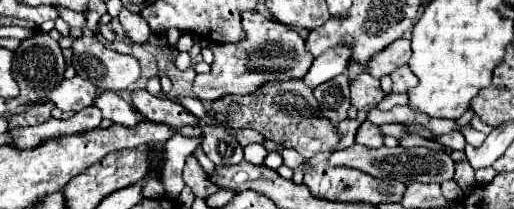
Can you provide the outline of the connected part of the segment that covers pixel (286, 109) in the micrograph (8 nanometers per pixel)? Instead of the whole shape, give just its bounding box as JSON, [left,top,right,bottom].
[211,79,339,159]

